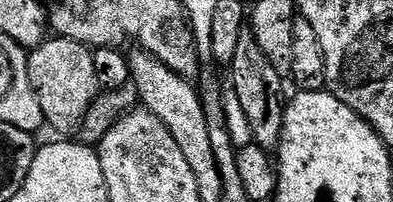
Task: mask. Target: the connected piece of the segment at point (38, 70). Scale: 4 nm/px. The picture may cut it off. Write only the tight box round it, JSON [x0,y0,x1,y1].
[29,37,99,137]

